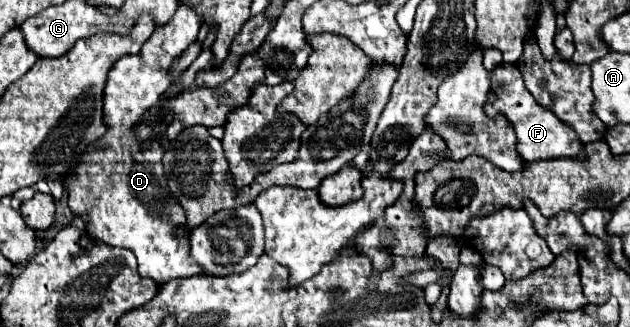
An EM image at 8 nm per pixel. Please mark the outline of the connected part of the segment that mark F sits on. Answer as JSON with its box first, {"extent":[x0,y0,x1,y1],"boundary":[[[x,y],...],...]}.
{"extent":[485,64,585,162],"boundary":[[[501,64],[491,72],[491,94],[489,100],[485,102],[485,112],[489,112],[491,118],[497,114],[503,114],[517,136],[517,152],[525,162],[535,162],[535,160],[549,160],[549,158],[575,158],[583,156],[585,148],[577,140],[577,134],[559,122],[559,118],[549,112],[547,108],[541,108],[533,96],[527,92],[521,72],[515,64]]]}

